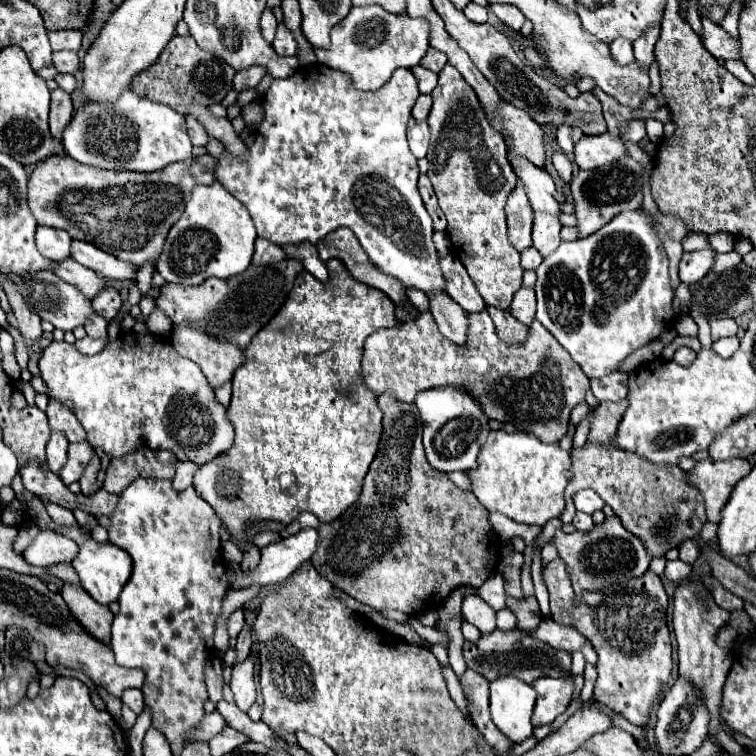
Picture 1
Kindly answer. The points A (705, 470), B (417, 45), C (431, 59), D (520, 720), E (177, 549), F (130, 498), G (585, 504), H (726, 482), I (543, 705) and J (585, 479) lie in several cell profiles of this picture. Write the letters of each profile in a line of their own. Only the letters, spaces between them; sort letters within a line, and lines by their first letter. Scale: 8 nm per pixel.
A H
B
C
D
E F
G
I
J

